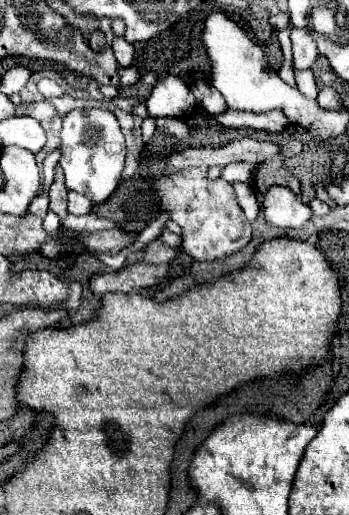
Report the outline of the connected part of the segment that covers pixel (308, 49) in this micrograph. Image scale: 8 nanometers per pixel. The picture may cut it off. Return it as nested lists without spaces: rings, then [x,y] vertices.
[[[290,28],[290,38],[292,38],[292,52],[294,52],[294,66],[296,68],[310,68],[314,64],[314,60],[318,58],[318,50],[316,50],[316,42],[310,36],[310,32],[306,32],[304,28]]]

